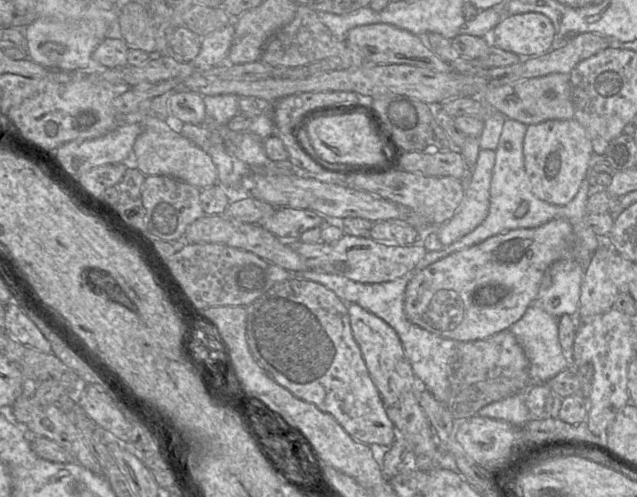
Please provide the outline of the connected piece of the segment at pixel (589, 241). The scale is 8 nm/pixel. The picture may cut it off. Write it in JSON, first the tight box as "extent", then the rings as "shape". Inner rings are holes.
{"extent":[417,118,606,270],"shape":[[[506,118],[495,150],[495,164],[490,185],[490,206],[487,217],[472,232],[445,246],[441,250],[427,251],[425,256],[417,263],[420,270],[431,265],[449,254],[477,245],[489,237],[503,234],[518,228],[535,228],[553,219],[565,219],[569,221],[576,236],[574,259],[585,265],[593,252],[601,245],[601,240],[584,224],[584,216],[587,213],[586,204],[592,188],[589,185],[589,177],[595,165],[606,163],[604,155],[593,154],[589,161],[585,178],[576,196],[565,205],[554,205],[537,198],[531,189],[529,177],[525,170],[523,142],[527,130],[526,124]]]}

